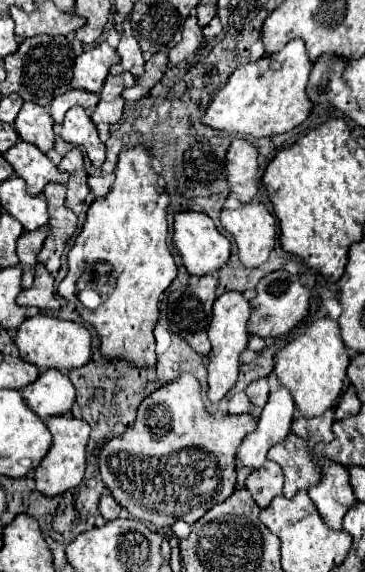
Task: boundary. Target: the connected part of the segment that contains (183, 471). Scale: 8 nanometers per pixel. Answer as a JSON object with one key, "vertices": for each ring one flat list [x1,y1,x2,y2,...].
{"vertices":[[183,372,177,380,173,380,173,382,165,384,165,386,161,386,161,388,155,390,155,392,151,392,151,394,141,402,139,412,137,412,137,420,135,420,131,432,125,432,125,434,121,434,121,436,115,436,113,440,109,440,109,442,103,446,103,450,101,450,101,454,99,454,101,478,103,478,105,486,111,490,111,494,115,496,115,500,117,500,133,518,139,518,139,520,143,520,143,522,151,522,151,524,155,524,155,526,159,526,159,528,171,528,171,526,175,524,175,520,179,520,179,518,185,520,187,524,193,524,193,522,197,522,201,516,205,516,215,504,225,502,225,500,233,494,233,490,235,490,235,480,237,480,237,474,235,474,237,448,241,446,243,438,245,438,247,434,251,434,255,428,257,428,257,420,255,420,251,414,209,414,207,408,205,408,205,404,203,404,203,400,201,400,201,386,199,386,199,380,197,380,193,374]]}

